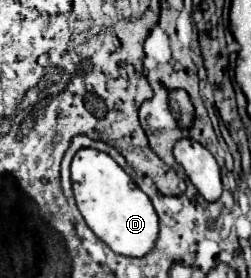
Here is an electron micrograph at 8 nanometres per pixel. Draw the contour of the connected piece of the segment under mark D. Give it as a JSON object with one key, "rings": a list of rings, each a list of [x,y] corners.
{"rings":[[[82,148],[72,160],[72,188],[80,214],[88,228],[106,242],[116,254],[142,258],[158,238],[158,216],[150,198],[136,186],[136,182],[104,152]]]}

